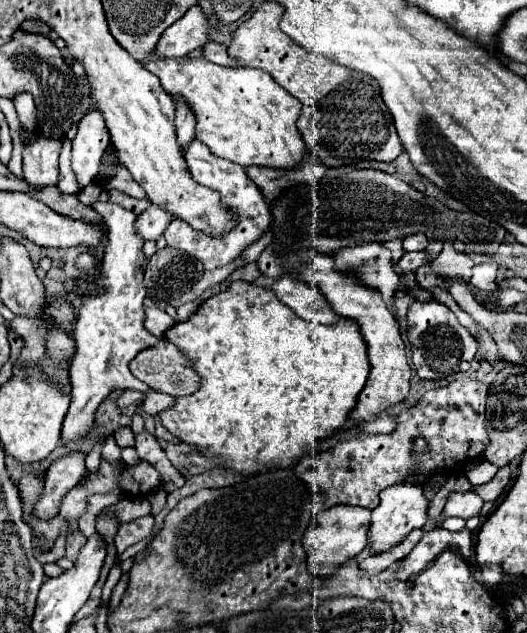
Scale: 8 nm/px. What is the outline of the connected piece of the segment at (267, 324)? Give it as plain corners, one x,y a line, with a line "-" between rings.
233,282
227,292
211,296
199,308
199,312
193,314
187,322
179,322
173,328
169,328
165,338
171,340
173,344
177,344
183,350
183,354
191,360
193,368
201,376
201,388
195,394
177,398
173,408
161,412
159,416
161,416
163,426
175,438
179,438
183,444
189,444
193,448
193,452
201,452
205,458
219,460
219,466
223,470
231,470
231,472
243,474
243,476
259,474
259,472
263,472
267,468
289,468
297,460
315,454
321,448
321,444
325,440
331,440
335,436
335,432
349,420
349,414
357,404
357,396
365,388
365,380
369,376
367,346
365,346
365,340
363,340
363,336
361,336
355,322
339,318
335,326
315,326
313,322
307,322
307,320
295,316
295,312
291,308
287,308
283,302
279,302
279,298
275,296
273,290
265,290
265,288
259,288
259,286
249,284
249,282

